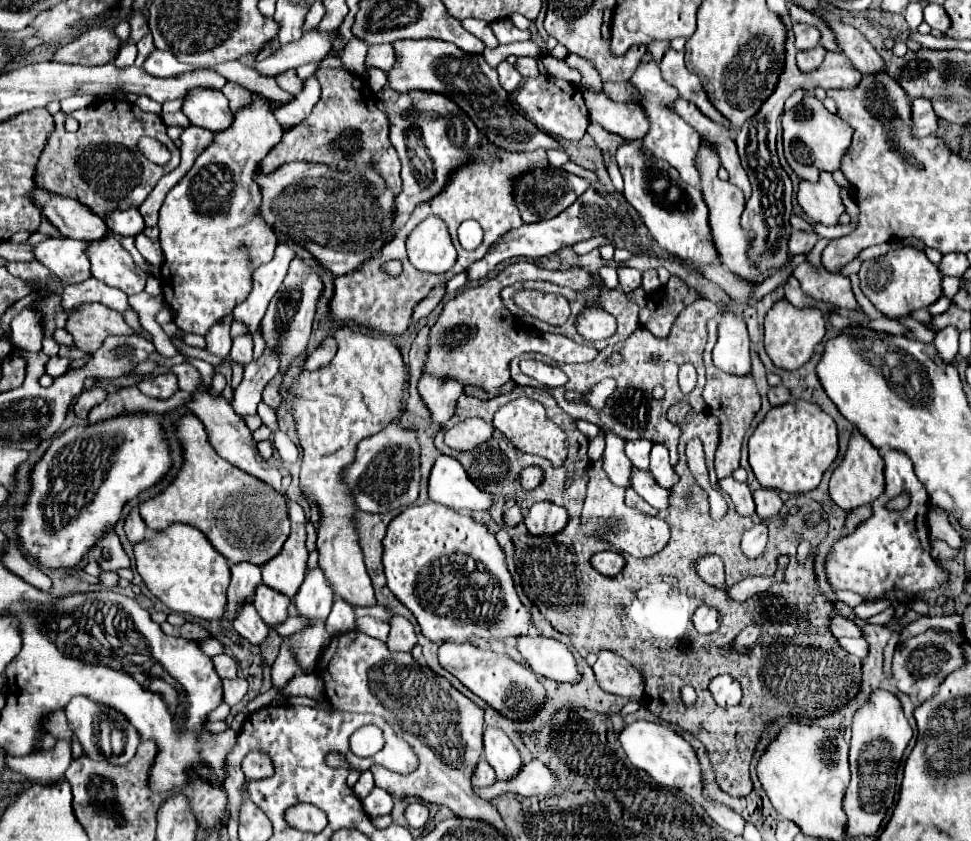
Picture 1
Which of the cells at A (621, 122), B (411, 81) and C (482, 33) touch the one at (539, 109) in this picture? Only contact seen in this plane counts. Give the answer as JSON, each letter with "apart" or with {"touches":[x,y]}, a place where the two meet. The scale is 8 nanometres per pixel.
{"A":{"touches":[585,104]},"B":{"touches":[539,127]},"C":"apart"}

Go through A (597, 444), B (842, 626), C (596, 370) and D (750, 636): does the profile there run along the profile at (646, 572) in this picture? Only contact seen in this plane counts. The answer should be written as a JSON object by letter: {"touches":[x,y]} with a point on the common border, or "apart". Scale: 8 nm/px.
{"A":{"touches":[586,451]},"B":{"touches":[829,627]},"C":{"touches":[678,424]},"D":{"touches":[754,640]}}

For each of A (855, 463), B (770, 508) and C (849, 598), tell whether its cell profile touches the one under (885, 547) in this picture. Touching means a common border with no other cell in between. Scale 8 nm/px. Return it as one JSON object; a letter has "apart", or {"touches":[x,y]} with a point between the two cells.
{"A":{"touches":[884,481]},"B":"apart","C":{"touches":[853,592]}}

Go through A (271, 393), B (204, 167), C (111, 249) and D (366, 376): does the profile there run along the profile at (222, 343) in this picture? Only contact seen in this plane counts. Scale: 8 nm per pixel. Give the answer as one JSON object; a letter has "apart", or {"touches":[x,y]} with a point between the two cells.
{"A":"apart","B":{"touches":[216,322]},"C":"apart","D":"apart"}

